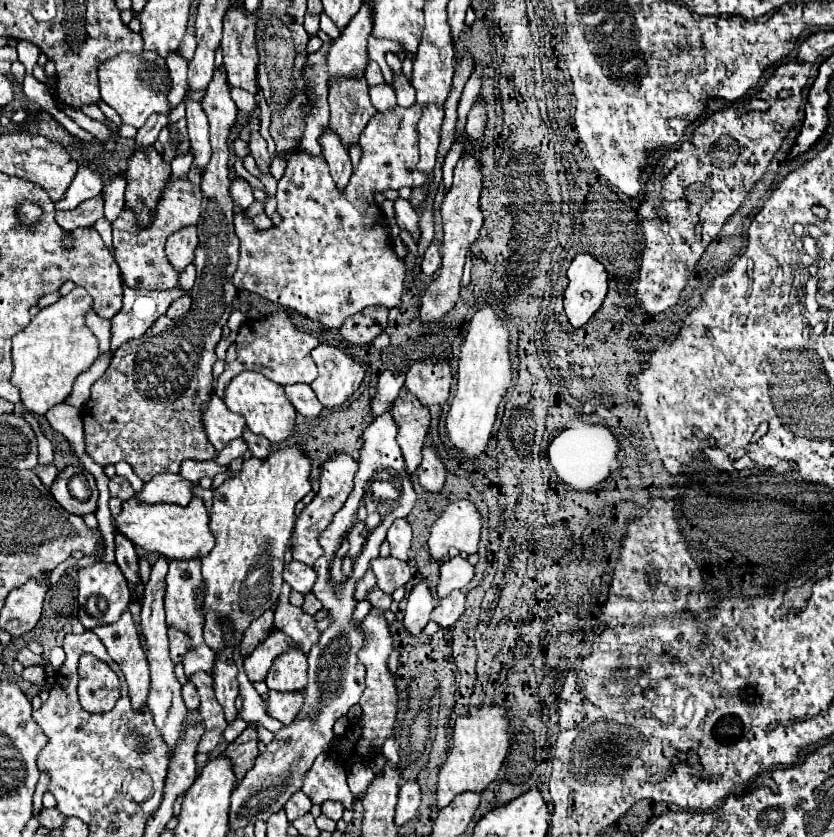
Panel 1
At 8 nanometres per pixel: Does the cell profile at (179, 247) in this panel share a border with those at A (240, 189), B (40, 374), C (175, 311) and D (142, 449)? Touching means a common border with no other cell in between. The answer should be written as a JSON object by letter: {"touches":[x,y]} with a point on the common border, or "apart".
{"A":"apart","B":"apart","C":"apart","D":{"touches":[197,243]}}

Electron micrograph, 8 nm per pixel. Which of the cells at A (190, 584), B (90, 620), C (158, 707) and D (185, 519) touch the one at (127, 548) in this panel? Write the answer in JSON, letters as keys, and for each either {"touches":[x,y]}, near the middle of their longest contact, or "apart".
{"A":"apart","B":{"touches":[124,577]},"C":{"touches":[142,592]},"D":{"touches":[126,537]}}

